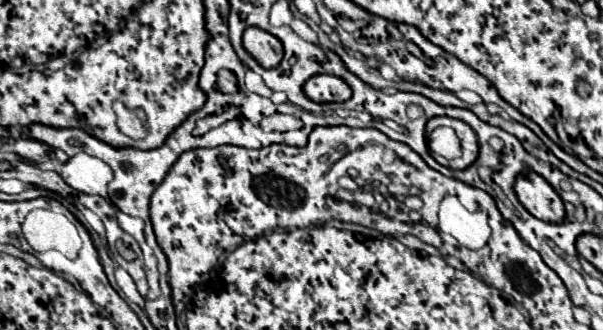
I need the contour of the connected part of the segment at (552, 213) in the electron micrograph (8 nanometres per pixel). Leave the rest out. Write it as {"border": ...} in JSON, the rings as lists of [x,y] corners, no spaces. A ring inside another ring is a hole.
{"border":[[[537,173],[519,175],[515,181],[515,193],[521,205],[537,219],[549,223],[561,223],[565,219],[565,207],[555,189]]]}

